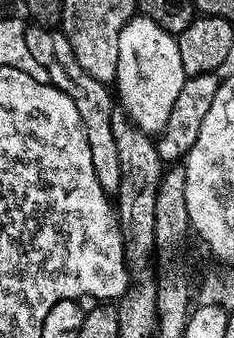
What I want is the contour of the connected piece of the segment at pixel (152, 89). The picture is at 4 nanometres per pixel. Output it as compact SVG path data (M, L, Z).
M132 16L121 30L121 38L117 42L117 74L113 81L114 87L119 87L117 98L123 102L121 108L127 117L142 132L162 133L163 127L169 122L173 102L177 102L177 94L181 94L181 86L187 78L181 66L178 39L172 33L161 30L161 26L157 26L157 22L148 16Z

